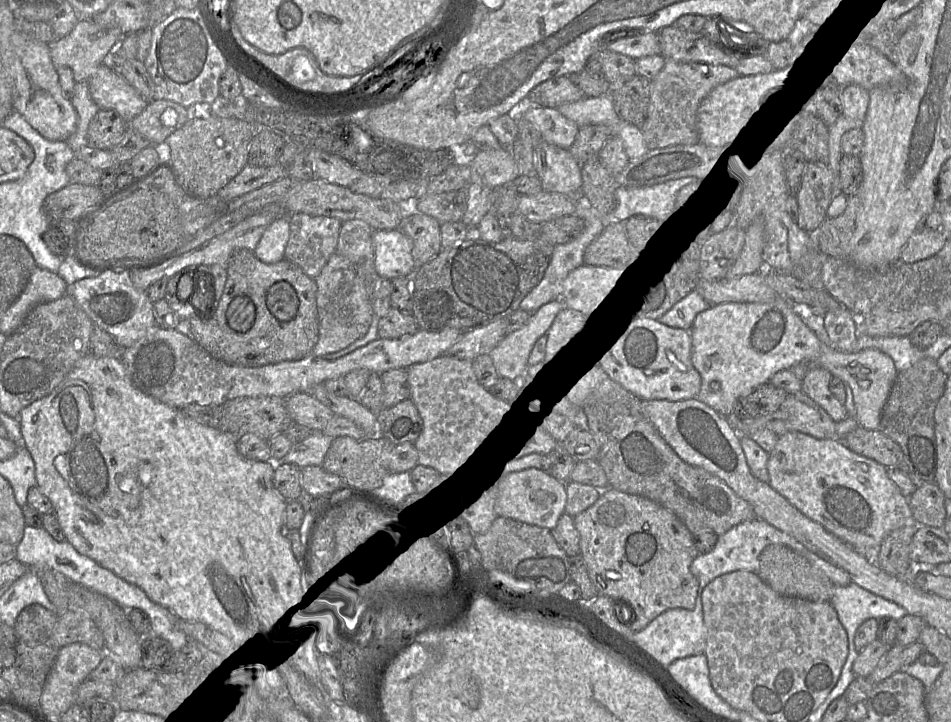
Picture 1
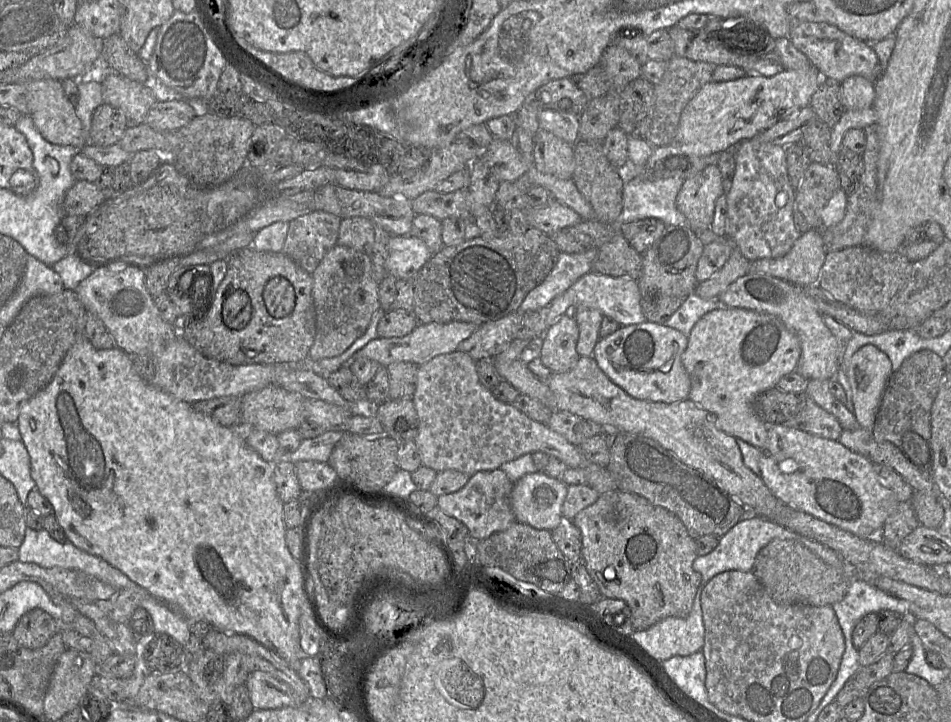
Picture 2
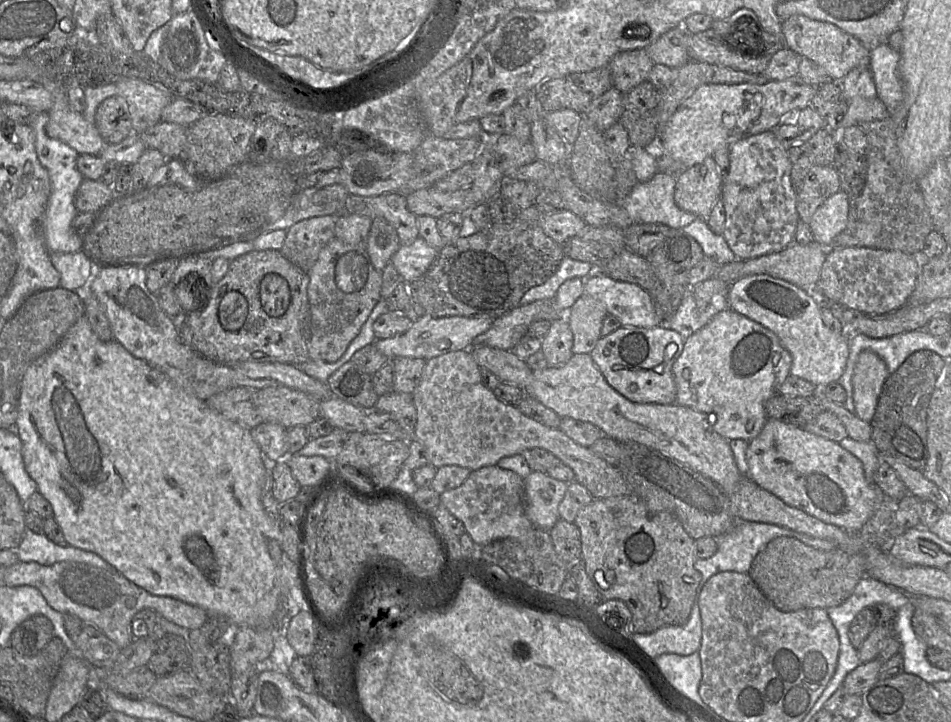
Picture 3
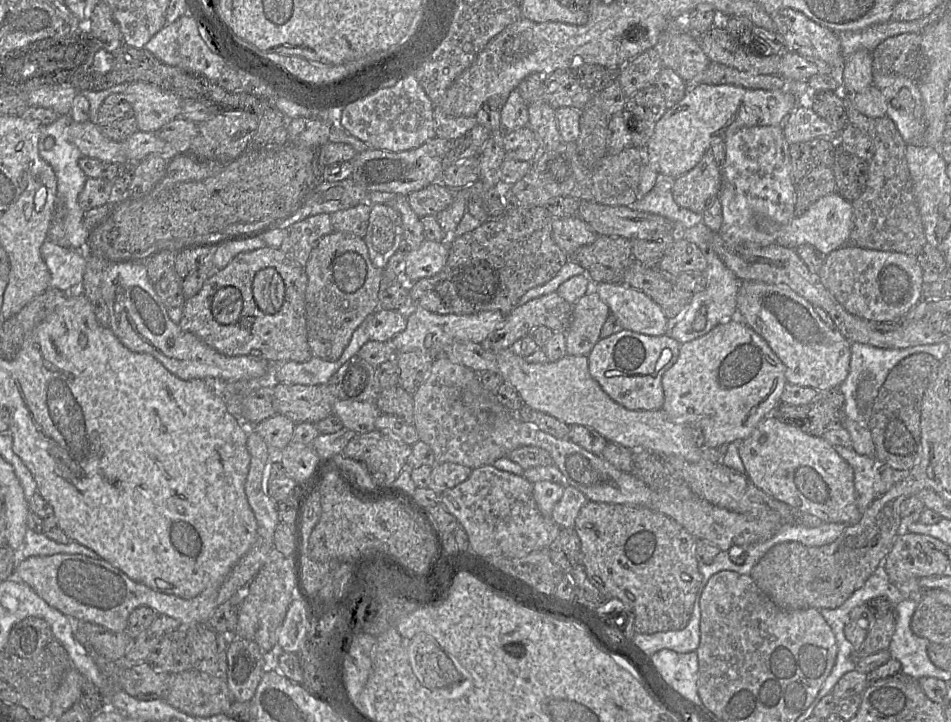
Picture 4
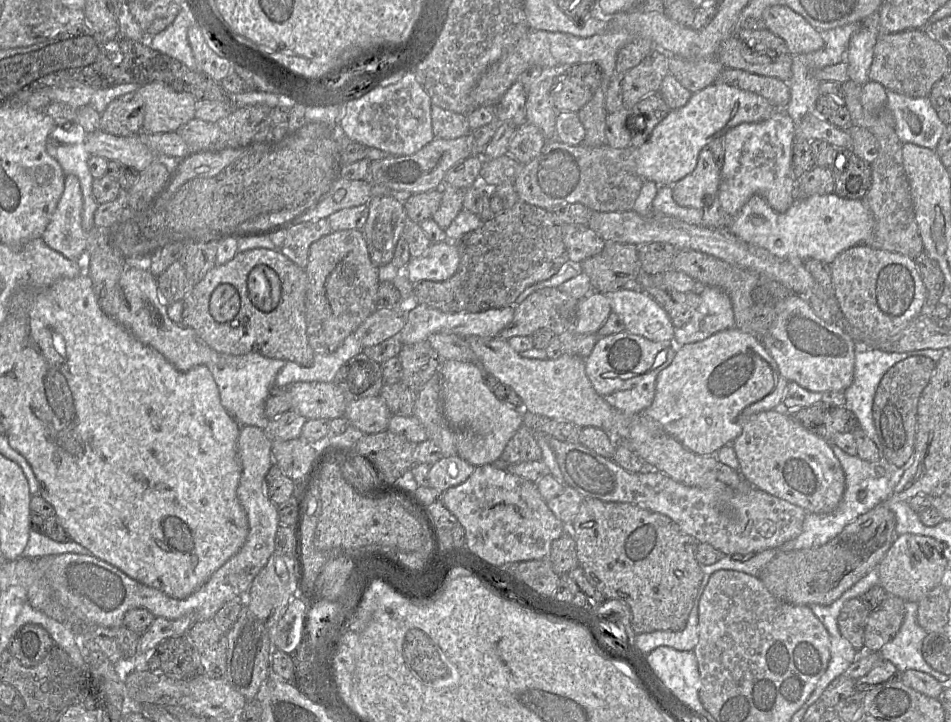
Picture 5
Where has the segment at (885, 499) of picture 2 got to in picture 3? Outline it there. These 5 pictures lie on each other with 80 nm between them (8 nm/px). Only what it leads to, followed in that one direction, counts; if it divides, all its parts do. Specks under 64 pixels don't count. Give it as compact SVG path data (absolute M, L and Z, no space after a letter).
M767 418L761 432L748 443L746 451L748 476L759 487L781 499L785 504L848 532L858 532L885 499L885 494L865 477L861 461L839 443L825 439L792 424Z

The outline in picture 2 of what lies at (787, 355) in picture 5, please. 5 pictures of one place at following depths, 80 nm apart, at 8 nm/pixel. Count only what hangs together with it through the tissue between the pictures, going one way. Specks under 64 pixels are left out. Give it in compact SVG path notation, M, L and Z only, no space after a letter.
M748 273L730 284L718 297L721 306L766 313L780 319L799 339L801 354L796 371L807 380L831 380L841 368L844 345L823 322L823 315L805 296L802 287L765 273Z

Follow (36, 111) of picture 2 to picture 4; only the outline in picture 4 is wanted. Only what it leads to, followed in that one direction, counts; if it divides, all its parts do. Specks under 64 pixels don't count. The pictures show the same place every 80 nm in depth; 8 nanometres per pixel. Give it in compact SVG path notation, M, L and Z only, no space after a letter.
M71 121L68 134L82 156L98 159L103 163L128 162L122 142L116 142L104 136L91 121L83 123Z

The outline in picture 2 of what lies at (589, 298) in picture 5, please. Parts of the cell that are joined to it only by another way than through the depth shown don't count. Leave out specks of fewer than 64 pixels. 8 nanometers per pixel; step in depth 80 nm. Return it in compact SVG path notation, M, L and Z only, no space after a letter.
M575 307L572 314L579 327L576 351L579 356L592 356L599 341L600 327L604 315L597 309Z

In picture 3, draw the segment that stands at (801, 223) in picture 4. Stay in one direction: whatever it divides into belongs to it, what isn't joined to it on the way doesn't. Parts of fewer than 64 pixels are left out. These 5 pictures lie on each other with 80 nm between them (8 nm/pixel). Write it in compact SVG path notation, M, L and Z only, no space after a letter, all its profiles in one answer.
M839 190L815 211L809 224L813 240L830 248L834 239L846 228L849 198Z

